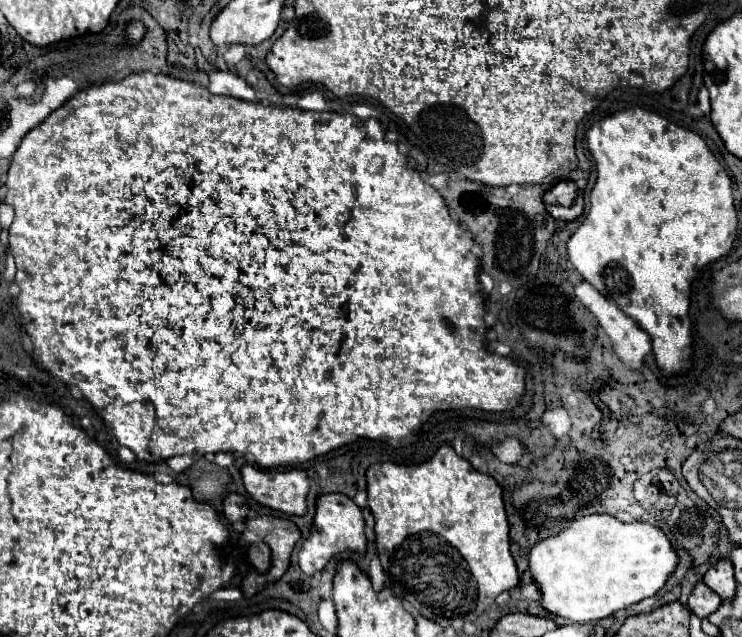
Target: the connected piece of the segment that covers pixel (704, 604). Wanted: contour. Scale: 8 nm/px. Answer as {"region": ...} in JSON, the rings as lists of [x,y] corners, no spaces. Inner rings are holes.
{"region":[[[699,582],[699,584],[695,586],[695,590],[691,592],[689,602],[687,602],[689,610],[691,610],[695,616],[699,616],[701,620],[707,618],[709,614],[713,614],[713,612],[719,608],[719,604],[721,604],[721,598],[719,598],[715,592],[711,592],[711,588],[707,588],[703,582]]]}

